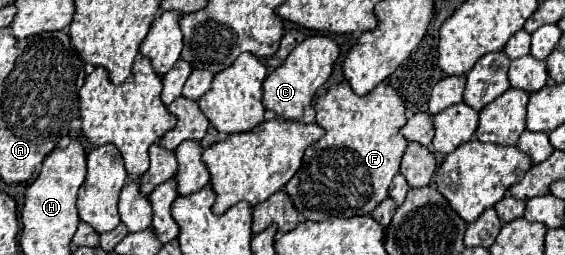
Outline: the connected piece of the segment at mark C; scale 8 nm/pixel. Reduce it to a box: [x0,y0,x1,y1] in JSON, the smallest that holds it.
[264,36,340,120]

